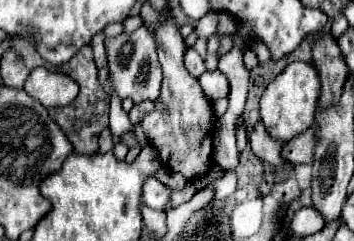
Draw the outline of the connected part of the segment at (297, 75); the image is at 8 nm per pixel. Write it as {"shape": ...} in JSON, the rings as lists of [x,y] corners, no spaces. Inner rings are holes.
{"shape":[[[303,61],[289,63],[267,85],[267,89],[261,95],[261,121],[267,129],[267,133],[277,141],[287,143],[293,137],[297,137],[299,133],[307,131],[315,121],[319,93],[321,93],[321,81],[319,81],[317,69],[311,63],[303,63]]]}

